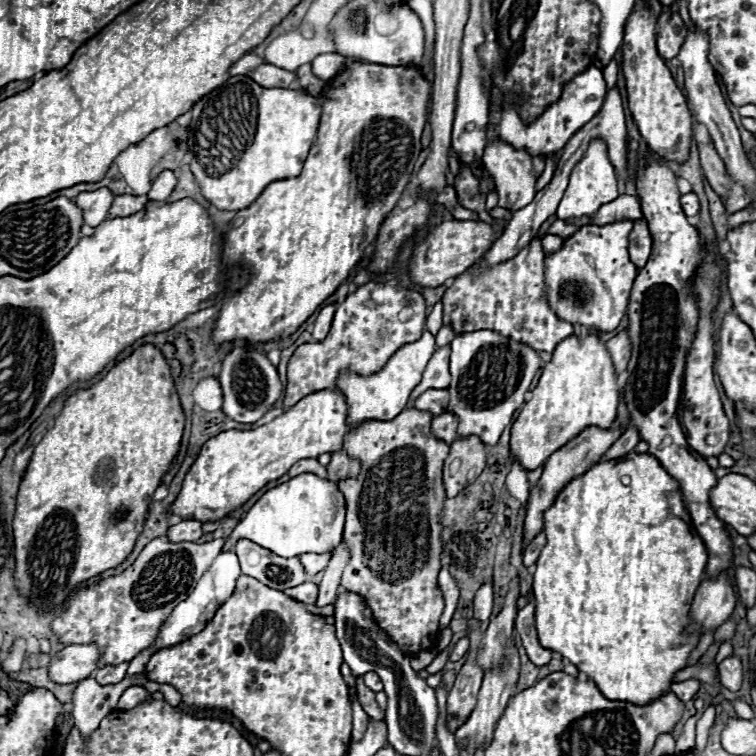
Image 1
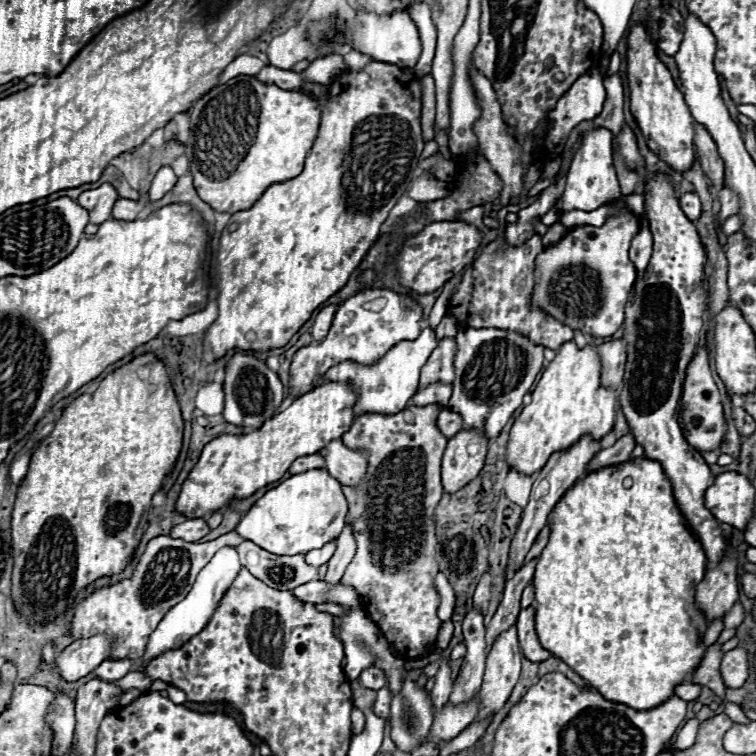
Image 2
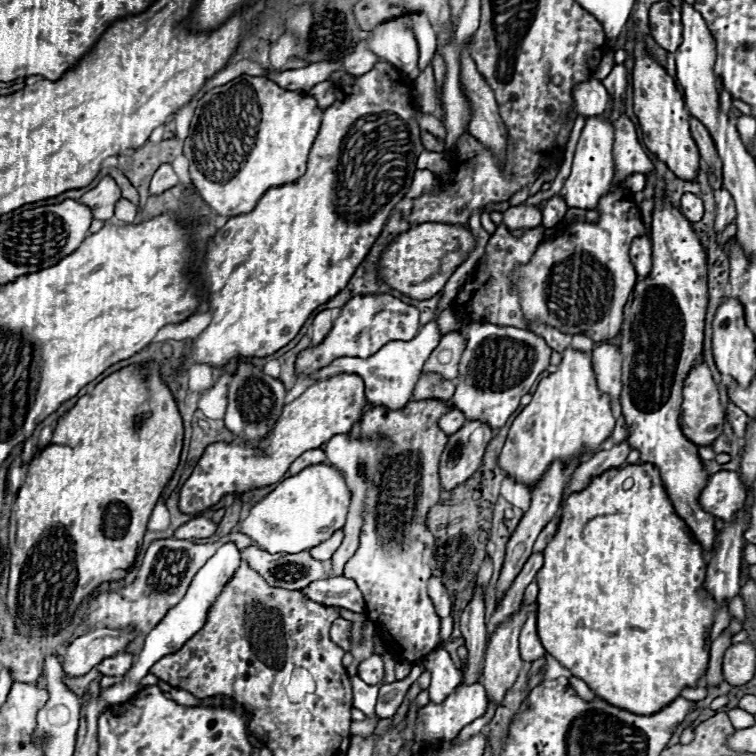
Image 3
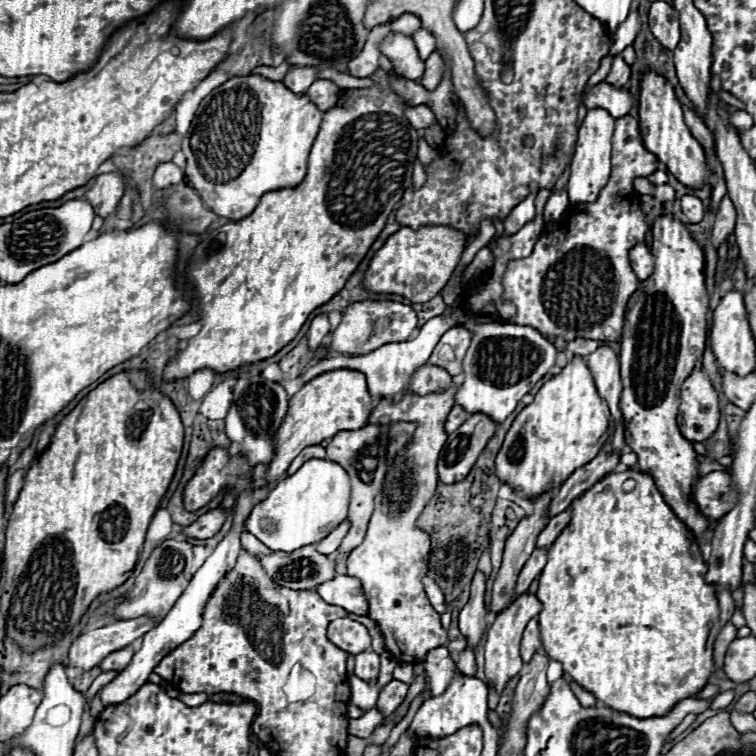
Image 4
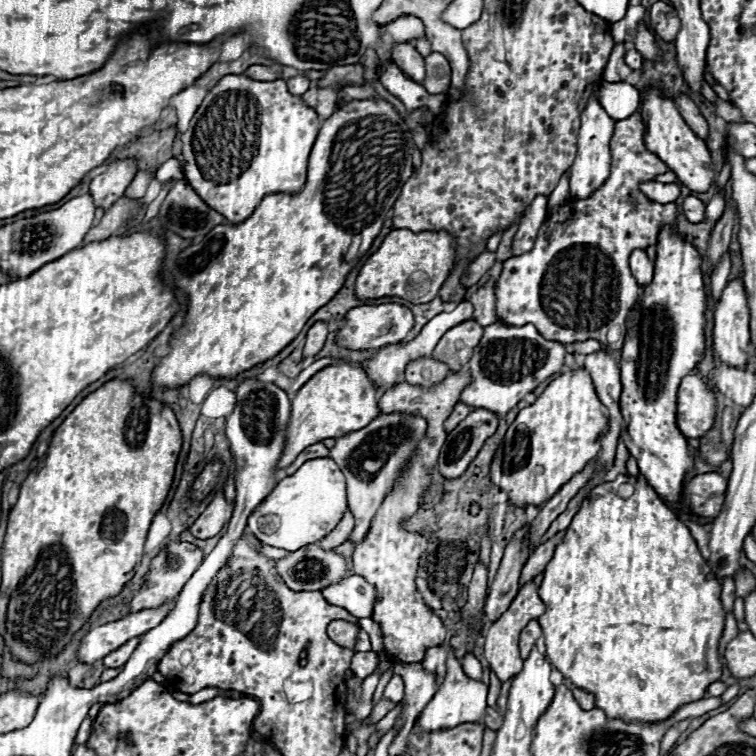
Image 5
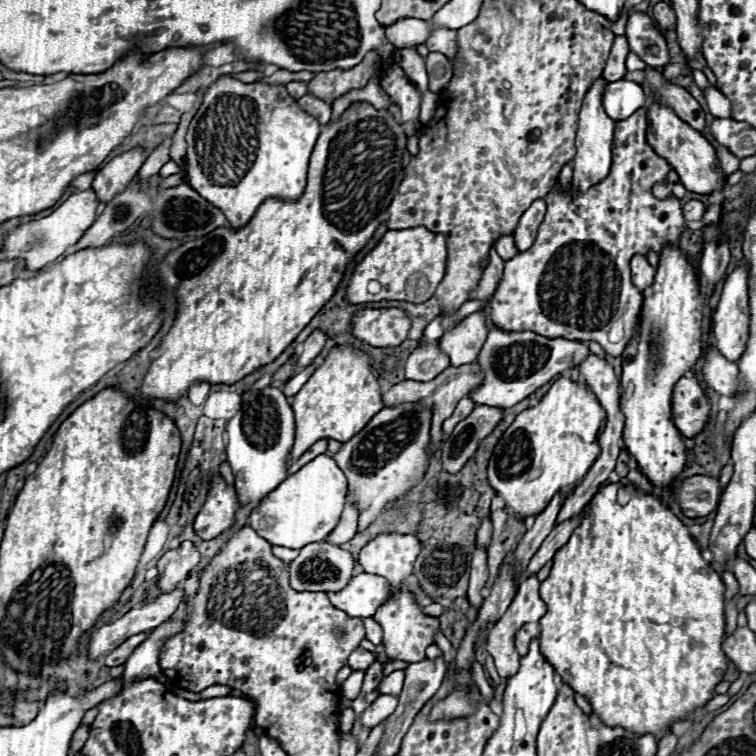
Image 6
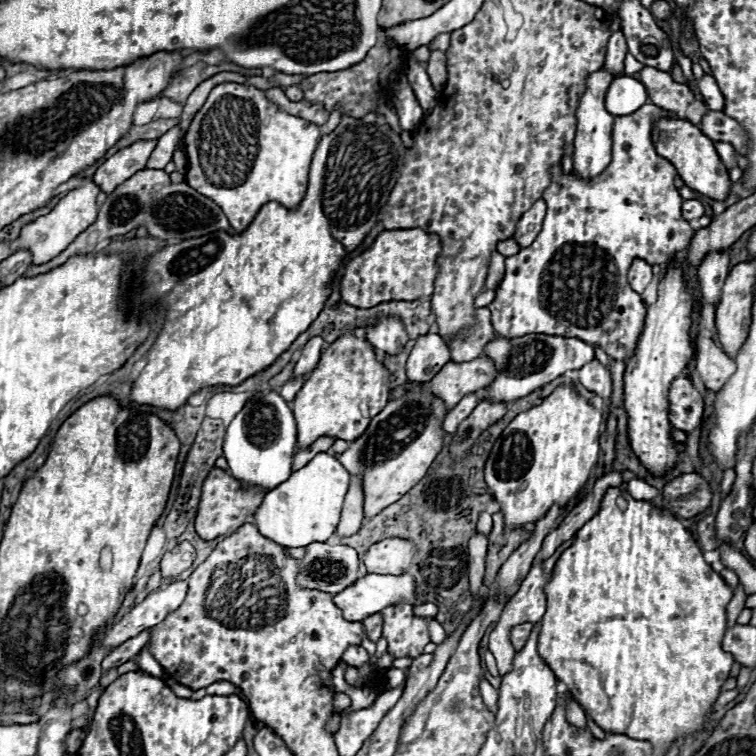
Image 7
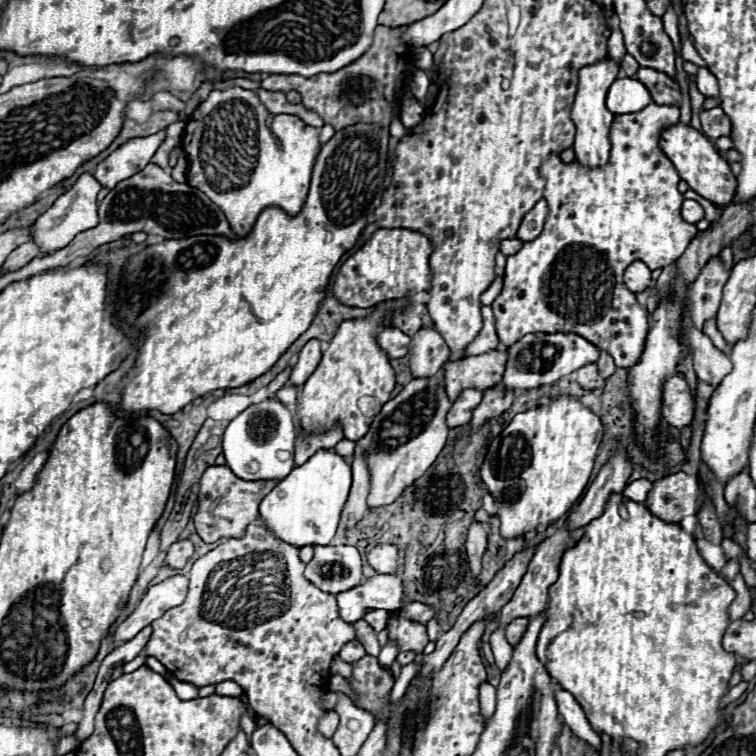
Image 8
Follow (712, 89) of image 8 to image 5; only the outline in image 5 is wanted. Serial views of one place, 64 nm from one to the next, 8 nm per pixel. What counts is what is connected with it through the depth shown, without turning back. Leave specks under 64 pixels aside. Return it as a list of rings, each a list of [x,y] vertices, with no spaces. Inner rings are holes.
[[[722,100],[722,102],[716,102],[714,108],[716,108],[716,116],[724,118],[726,122],[745,122],[740,110],[738,110],[733,104],[730,104],[730,102],[724,102],[724,100]]]

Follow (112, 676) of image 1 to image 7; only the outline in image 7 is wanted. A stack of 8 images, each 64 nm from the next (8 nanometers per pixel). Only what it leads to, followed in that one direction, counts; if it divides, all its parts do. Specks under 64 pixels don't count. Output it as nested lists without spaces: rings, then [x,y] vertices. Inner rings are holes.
[[[144,630],[144,632],[140,632],[136,638],[130,638],[128,642],[116,646],[116,648],[104,658],[102,670],[106,672],[106,670],[110,670],[110,668],[116,668],[116,666],[120,666],[120,664],[132,660],[132,658],[148,644],[148,640],[150,640],[150,632]]]

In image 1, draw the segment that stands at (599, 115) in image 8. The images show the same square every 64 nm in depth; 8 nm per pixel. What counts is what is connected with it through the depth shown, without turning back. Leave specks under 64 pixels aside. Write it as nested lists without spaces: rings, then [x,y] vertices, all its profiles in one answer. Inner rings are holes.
[[[594,140],[590,142],[584,158],[574,166],[572,174],[570,174],[570,184],[564,192],[564,198],[558,204],[556,216],[560,220],[574,220],[574,218],[594,218],[596,212],[600,210],[602,204],[608,204],[612,200],[616,200],[618,194],[618,186],[616,186],[616,174],[614,174],[614,166],[610,164],[608,156],[606,156],[606,146],[602,140]]]

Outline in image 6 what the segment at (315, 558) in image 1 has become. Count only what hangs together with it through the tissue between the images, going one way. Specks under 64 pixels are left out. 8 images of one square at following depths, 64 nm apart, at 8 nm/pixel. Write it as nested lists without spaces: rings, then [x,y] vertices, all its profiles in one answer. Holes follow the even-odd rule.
[[[346,502],[338,526],[332,530],[332,534],[324,542],[340,546],[340,544],[344,544],[356,536],[356,528],[358,528],[358,510],[350,502]]]

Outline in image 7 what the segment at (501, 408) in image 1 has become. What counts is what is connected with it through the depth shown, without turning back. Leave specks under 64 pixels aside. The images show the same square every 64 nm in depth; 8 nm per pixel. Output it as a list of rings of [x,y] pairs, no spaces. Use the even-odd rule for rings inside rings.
[[[496,334],[494,340],[490,340],[484,348],[484,356],[498,366],[498,376],[480,392],[480,400],[514,402],[556,380],[564,372],[578,370],[584,366],[584,362],[590,362],[594,358],[594,346],[580,342],[578,338],[560,338],[548,334],[526,334],[520,338],[504,338]]]

